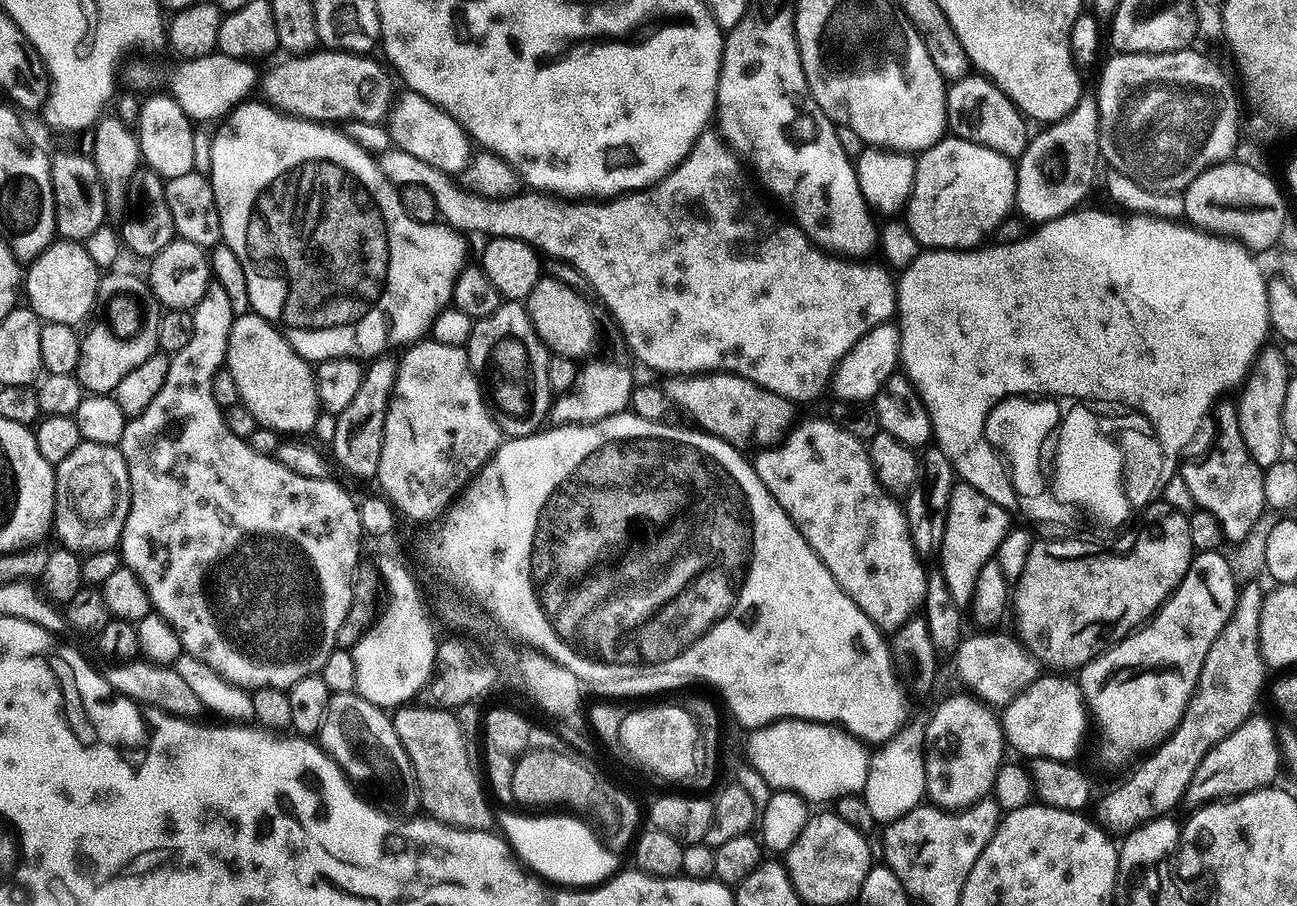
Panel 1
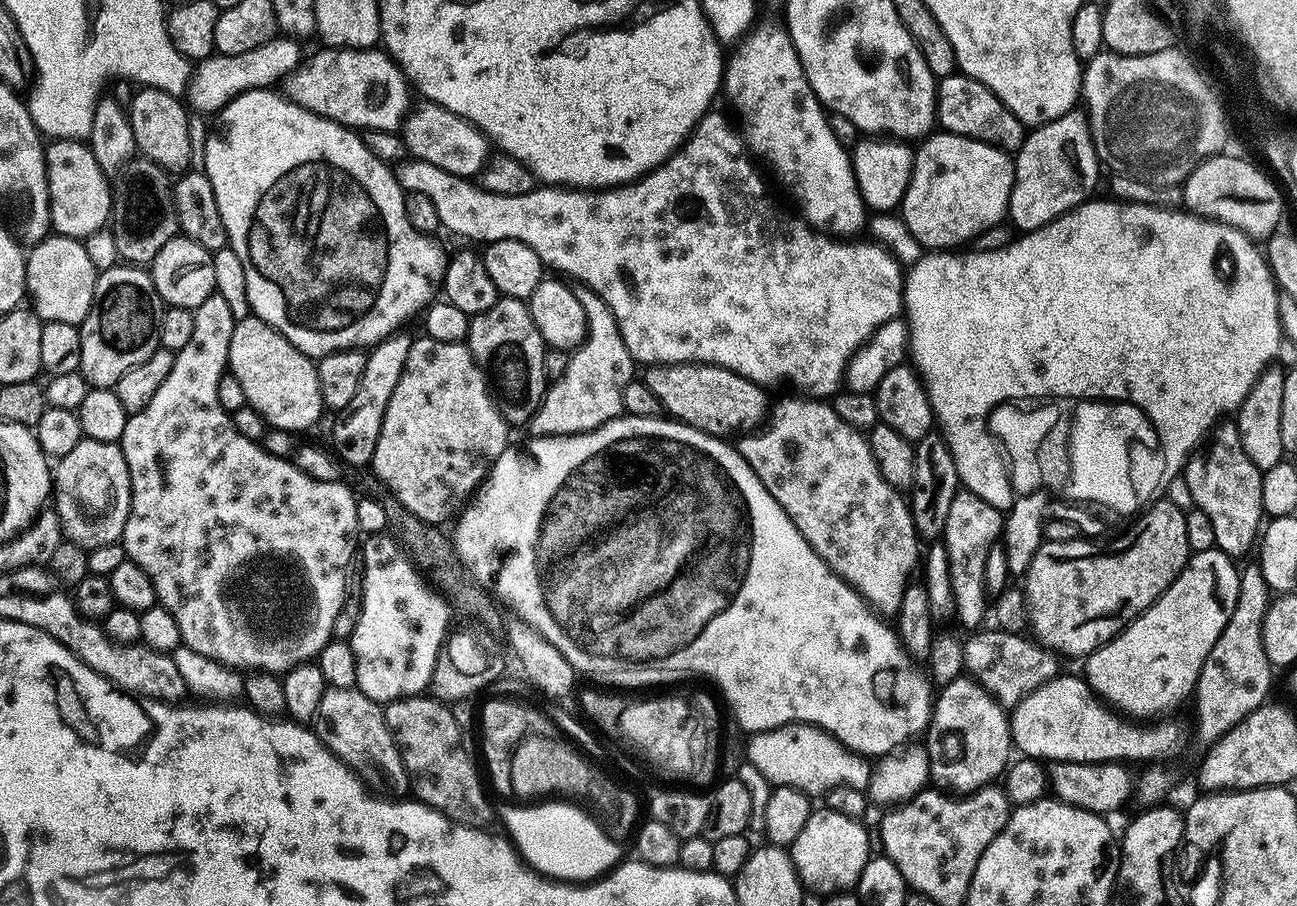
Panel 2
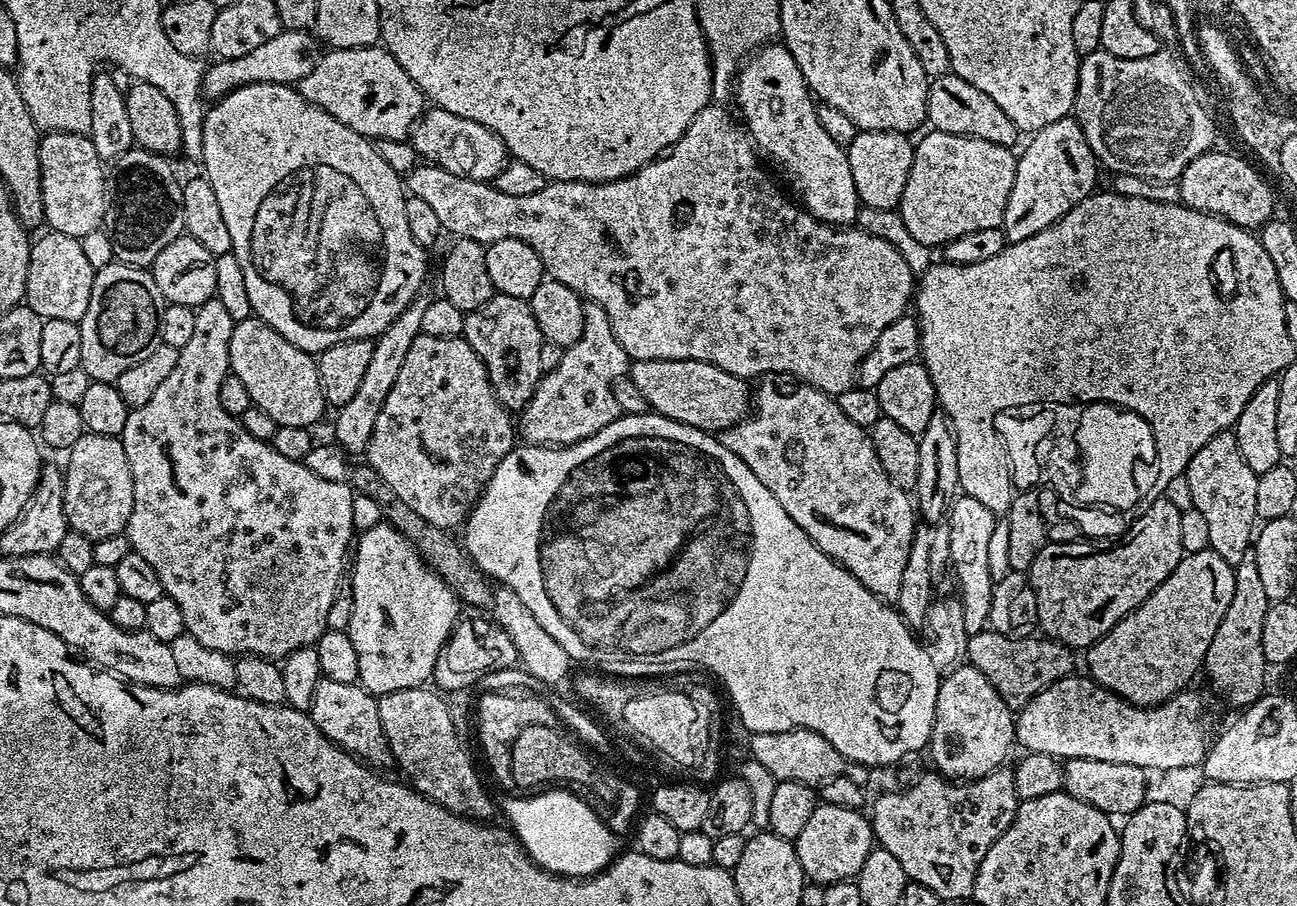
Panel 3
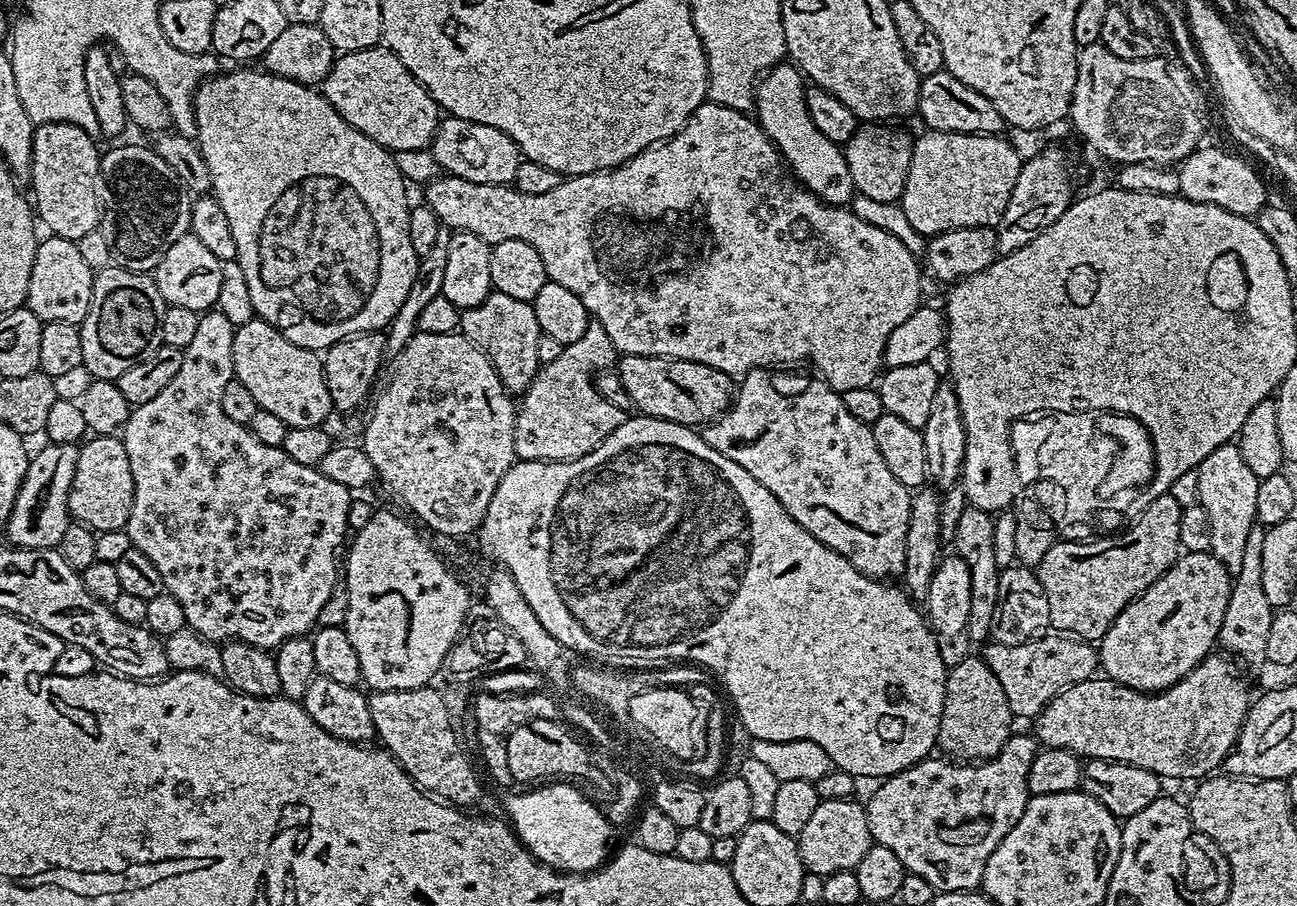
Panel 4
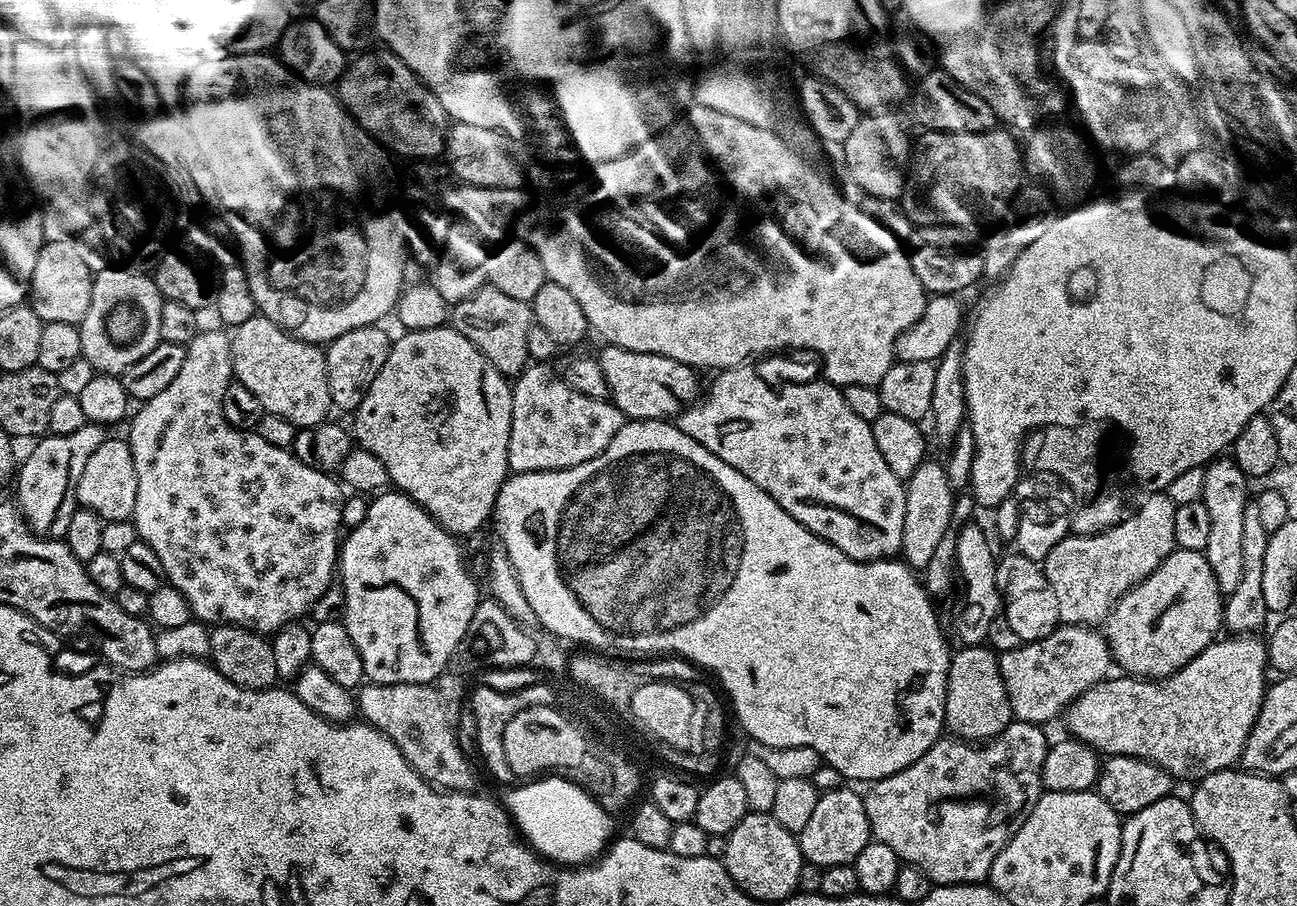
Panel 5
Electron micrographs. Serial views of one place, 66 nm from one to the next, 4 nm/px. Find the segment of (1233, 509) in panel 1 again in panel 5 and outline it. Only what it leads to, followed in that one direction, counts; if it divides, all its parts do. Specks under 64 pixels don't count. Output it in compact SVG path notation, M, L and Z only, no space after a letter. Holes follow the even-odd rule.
M1216 458L1204 468L1204 494L1203 502L1206 510L1210 510L1210 538L1204 547L1204 556L1210 562L1210 568L1220 586L1221 593L1233 592L1242 582L1242 524L1244 512L1250 506L1250 492L1248 496L1249 477L1238 467L1235 459Z

